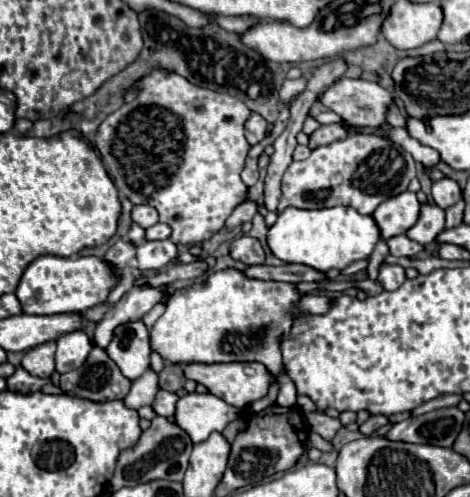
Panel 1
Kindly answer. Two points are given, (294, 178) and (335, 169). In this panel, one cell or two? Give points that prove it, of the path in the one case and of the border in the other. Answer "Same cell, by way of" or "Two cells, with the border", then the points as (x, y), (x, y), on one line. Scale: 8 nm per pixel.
Same cell, by way of (328, 173)

